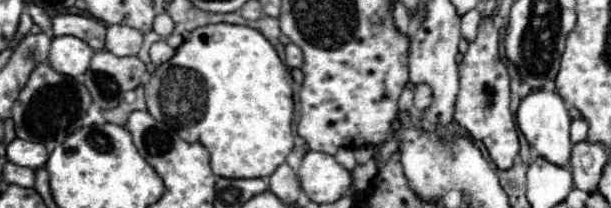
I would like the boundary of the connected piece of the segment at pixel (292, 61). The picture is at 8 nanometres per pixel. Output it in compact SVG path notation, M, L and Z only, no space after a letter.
M293 43L285 45L285 63L287 63L289 69L303 65L303 53L297 45L293 45Z

